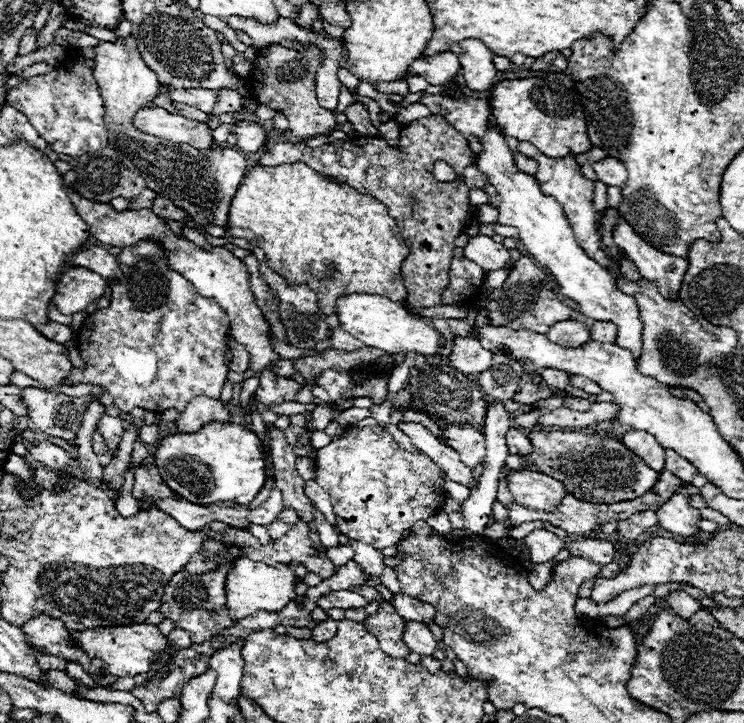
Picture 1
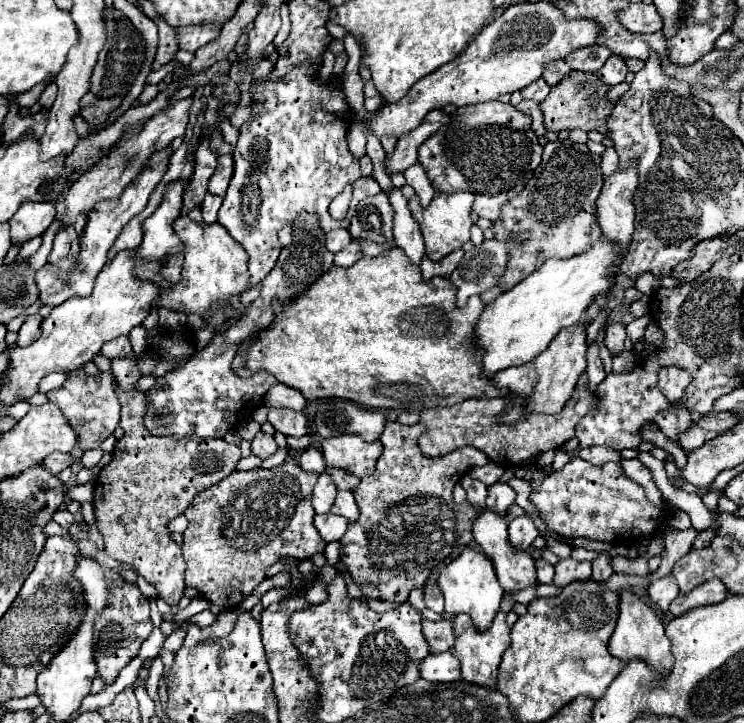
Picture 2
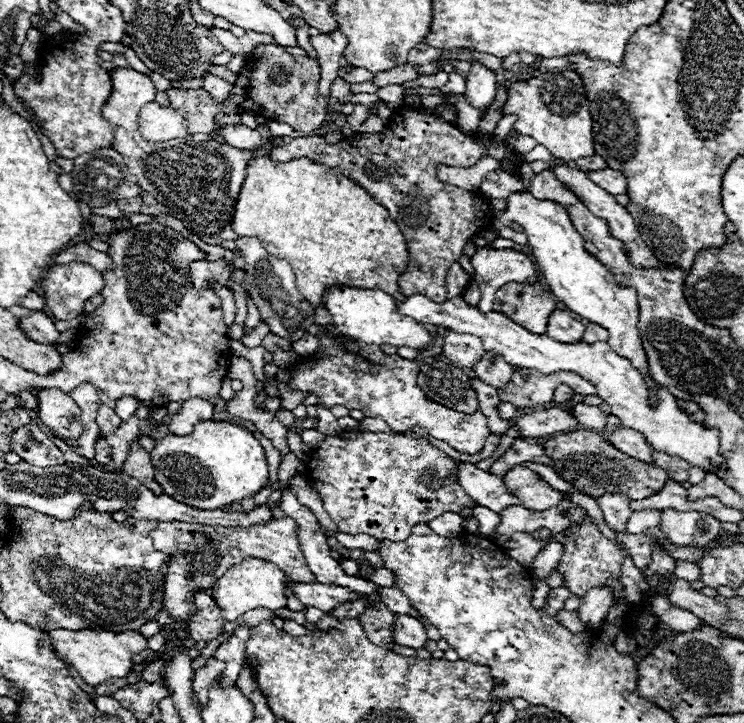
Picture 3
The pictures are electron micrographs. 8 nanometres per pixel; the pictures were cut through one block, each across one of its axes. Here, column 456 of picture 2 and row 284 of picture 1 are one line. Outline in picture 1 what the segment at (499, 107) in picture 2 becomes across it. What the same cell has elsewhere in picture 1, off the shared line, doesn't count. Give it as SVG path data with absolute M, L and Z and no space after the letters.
M140 240L134 246L122 248L116 258L122 268L122 278L110 280L110 306L88 314L82 322L82 328L78 330L78 350L86 366L72 368L72 376L68 376L64 384L102 386L122 412L130 412L138 406L156 414L162 414L162 410L168 408L182 412L196 396L218 400L220 390L228 378L228 366L224 358L228 352L226 312L216 300L196 294L194 286L168 266L168 252L154 240Z

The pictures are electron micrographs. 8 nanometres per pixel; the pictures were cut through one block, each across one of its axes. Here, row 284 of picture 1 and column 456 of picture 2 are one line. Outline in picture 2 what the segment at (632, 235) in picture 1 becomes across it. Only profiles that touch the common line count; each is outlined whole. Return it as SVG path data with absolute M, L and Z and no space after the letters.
M452 652L430 654L420 662L420 678L428 682L454 682L460 680L460 662Z

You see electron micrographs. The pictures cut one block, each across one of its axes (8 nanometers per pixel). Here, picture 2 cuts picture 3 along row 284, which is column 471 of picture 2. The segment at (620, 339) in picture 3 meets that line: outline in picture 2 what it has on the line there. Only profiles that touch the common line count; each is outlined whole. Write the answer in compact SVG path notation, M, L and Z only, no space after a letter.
M466 548L456 560L452 560L452 564L444 566L444 570L440 572L438 578L438 586L444 594L444 612L448 616L456 616L456 614L468 614L474 622L474 628L478 628L478 632L484 632L490 628L498 608L500 608L500 600L504 596L502 586L496 580L496 572L490 564L490 560L476 552L474 548Z

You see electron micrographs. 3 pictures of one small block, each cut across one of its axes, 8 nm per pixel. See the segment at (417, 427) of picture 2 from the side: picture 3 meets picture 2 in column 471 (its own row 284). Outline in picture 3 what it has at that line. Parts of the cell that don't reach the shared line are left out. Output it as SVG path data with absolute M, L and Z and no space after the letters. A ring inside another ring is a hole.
M452 264L446 276L446 288L448 288L448 298L462 296L464 290L468 288L468 272L460 264ZM542 282L536 284L504 284L498 288L494 312L502 312L512 322L538 334L540 324L548 326L550 312L556 310L556 302Z

